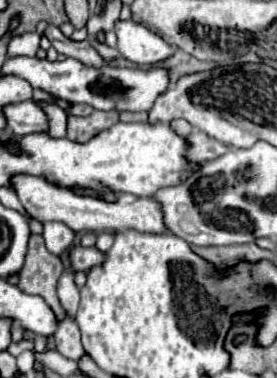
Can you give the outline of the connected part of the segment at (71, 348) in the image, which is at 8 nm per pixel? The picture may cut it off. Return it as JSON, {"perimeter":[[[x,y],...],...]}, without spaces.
{"perimeter":[[[64,318],[60,322],[58,332],[54,334],[54,340],[56,340],[56,350],[62,352],[64,358],[78,362],[82,356],[86,356],[86,350],[82,348],[82,342],[80,342],[78,324],[72,318]]]}

